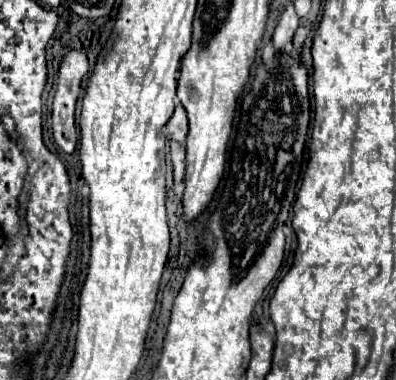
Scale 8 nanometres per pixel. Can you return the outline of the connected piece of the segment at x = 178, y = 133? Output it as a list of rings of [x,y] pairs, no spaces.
[[[176,104],[176,110],[174,110],[172,118],[168,120],[166,130],[168,130],[168,138],[170,140],[176,140],[180,144],[186,142],[186,136],[188,136],[188,118],[186,118],[186,110],[184,110],[182,104]]]

